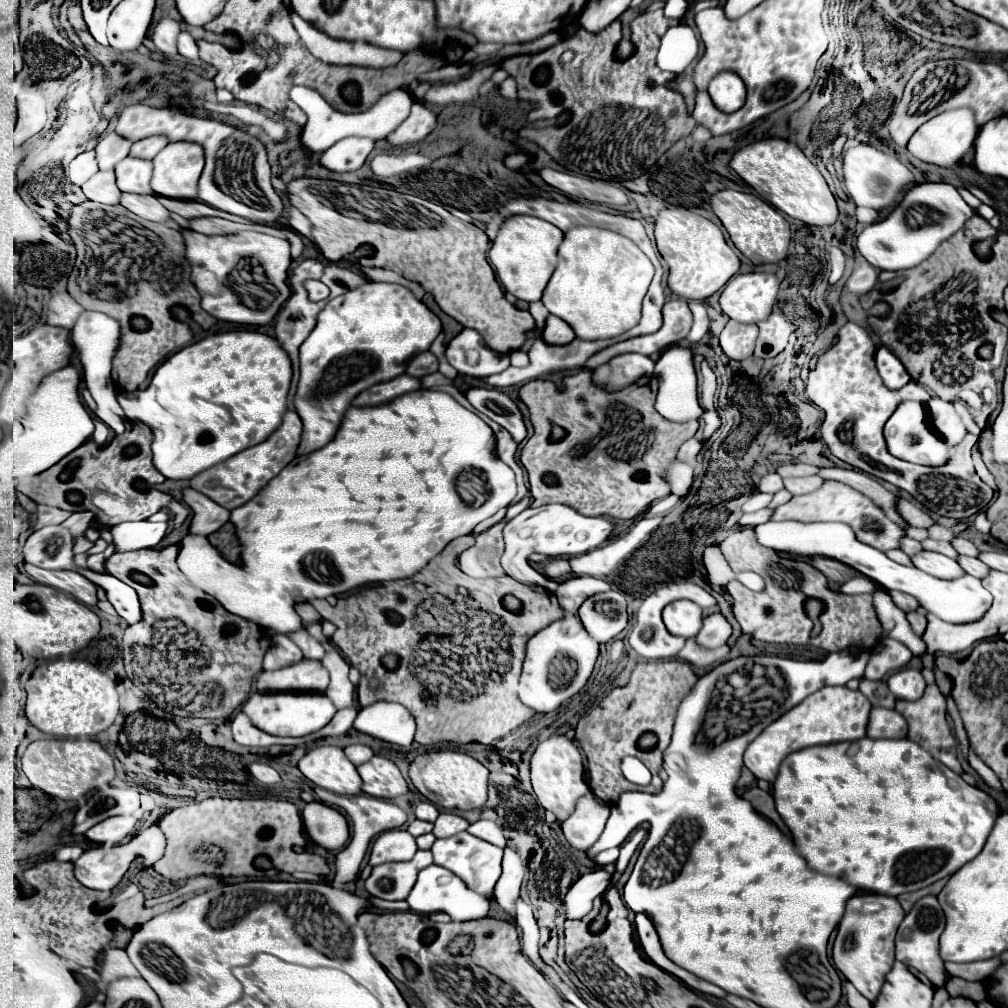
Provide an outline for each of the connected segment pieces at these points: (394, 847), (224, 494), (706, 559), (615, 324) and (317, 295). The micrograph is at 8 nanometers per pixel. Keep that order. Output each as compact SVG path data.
M393 829L381 833L371 849L369 865L381 865L389 861L411 861L417 853L415 837L411 837L405 829Z
M287 411L283 417L281 427L263 443L249 447L245 451L241 451L241 455L233 455L233 459L227 459L199 475L195 475L191 479L191 487L203 495L207 495L209 499L213 499L215 503L219 503L225 509L237 509L241 505L245 505L249 499L253 499L275 475L279 475L279 471L295 457L299 439L301 439L301 431L303 431L303 423L301 417L295 411Z
M707 547L703 553L703 563L707 569L707 581L711 585L727 585L731 579L735 579L735 573L723 559L719 547Z
M573 227L565 233L565 239L559 247L557 269L549 279L543 291L543 305L549 313L561 317L569 323L577 337L595 341L595 339L611 339L617 337L631 327L635 327L641 319L641 301L647 293L647 287L653 279L653 263L649 257L627 237L613 233L601 227Z
M307 279L307 281L305 281L305 289L307 289L307 293L309 293L309 299L313 299L313 301L321 301L321 299L327 299L327 297L329 297L329 289L327 289L327 285L323 285L321 281Z

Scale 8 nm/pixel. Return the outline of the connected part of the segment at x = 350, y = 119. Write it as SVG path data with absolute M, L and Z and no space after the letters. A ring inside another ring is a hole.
M295 86L289 92L290 99L293 99L305 113L307 113L307 123L303 127L301 141L307 149L321 153L331 147L331 143L337 143L345 137L369 137L373 141L387 139L389 133L393 133L407 117L413 105L413 97L406 89L396 89L385 94L381 99L367 111L363 113L339 113L333 109L319 93L305 86Z

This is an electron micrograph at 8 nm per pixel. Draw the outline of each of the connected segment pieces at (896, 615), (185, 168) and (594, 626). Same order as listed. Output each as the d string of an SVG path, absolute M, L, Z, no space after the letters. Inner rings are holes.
M877 589L873 593L873 605L877 619L881 623L881 637L895 637L903 645L907 645L913 655L927 653L923 637L915 635L909 621L905 619L905 613L891 601L891 597L883 589Z
M169 143L153 159L151 189L171 199L197 199L203 149L197 143Z
M619 591L597 593L579 607L579 617L595 641L607 643L627 627L625 607L625 597Z

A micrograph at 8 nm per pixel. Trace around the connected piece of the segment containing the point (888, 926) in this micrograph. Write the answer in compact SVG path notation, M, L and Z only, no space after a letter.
M859 893L849 899L845 917L841 921L841 927L837 929L831 953L833 963L845 975L845 979L851 981L853 987L871 1003L877 1001L877 995L881 993L881 983L895 963L895 935L903 915L905 911L897 897Z

